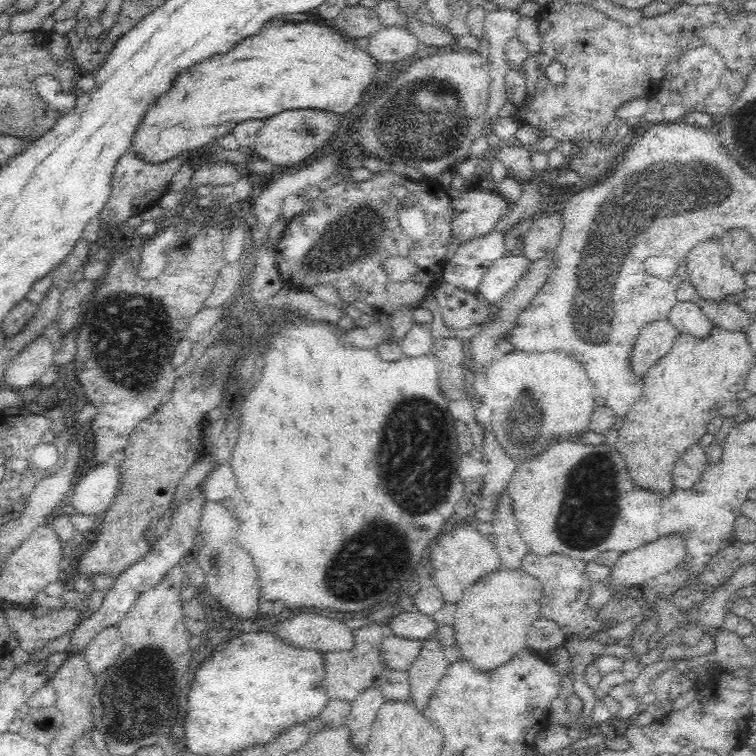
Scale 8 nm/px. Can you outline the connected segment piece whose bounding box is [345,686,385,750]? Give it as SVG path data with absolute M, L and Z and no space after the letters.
M373 686L358 694L358 698L351 702L350 716L346 719L345 725L350 733L351 742L358 750L366 750L372 722L384 702L382 691Z

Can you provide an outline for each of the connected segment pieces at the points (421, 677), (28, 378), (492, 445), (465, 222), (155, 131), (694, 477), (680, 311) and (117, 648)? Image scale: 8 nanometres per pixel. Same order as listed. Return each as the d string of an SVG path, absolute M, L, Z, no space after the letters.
M426 638L419 657L407 670L411 694L409 700L422 714L428 700L434 696L440 678L444 676L448 664L444 652L445 648L436 639Z
M44 334L35 338L24 350L21 350L8 364L3 374L4 385L13 389L24 389L39 384L40 378L48 372L53 364L55 350L50 340Z
M486 427L484 440L484 449L482 451L484 457L483 462L488 467L488 473L483 476L482 500L490 498L495 504L501 500L502 494L507 491L510 476L515 472L518 464L500 447L500 443L494 437L494 430Z
M476 185L464 188L458 197L452 197L453 217L451 220L451 232L458 236L460 244L472 238L489 234L495 231L498 220L511 208L508 199L496 192L480 189Z
M274 18L266 22L258 34L244 38L226 54L214 54L210 58L204 58L204 62L184 68L174 78L172 88L150 104L148 114L144 114L144 118L136 127L131 152L146 162L160 164L175 156L189 154L194 148L206 146L213 140L226 136L236 124L250 118L262 120L284 110L296 108L318 108L336 114L348 112L356 107L362 92L375 80L374 76L378 70L376 63L377 60L367 51L358 45L354 46L350 40L344 40L336 28L332 30L328 24L284 24L284 20Z
M697 443L688 448L676 462L672 472L672 482L674 482L676 490L693 488L709 464L709 458L701 444Z
M677 301L672 307L668 320L680 333L704 338L712 334L715 324L706 316L698 303L692 301Z
M115 625L102 628L84 652L88 670L96 677L100 676L104 670L114 666L122 649L123 640L118 627Z

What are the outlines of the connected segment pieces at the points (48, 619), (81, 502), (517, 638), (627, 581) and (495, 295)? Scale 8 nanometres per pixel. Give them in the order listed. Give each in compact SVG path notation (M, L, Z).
M54 605L53 609L45 610L41 617L34 616L34 611L18 608L3 609L6 623L10 627L10 638L20 641L20 647L30 654L41 650L55 638L64 636L81 623L81 611Z
M112 460L106 465L92 468L76 480L67 501L67 510L94 516L110 508L120 490L118 467L117 461Z
M500 568L486 579L480 579L467 586L463 597L456 604L455 614L451 619L455 644L458 646L461 657L466 658L474 666L474 670L480 670L480 672L492 672L494 668L498 668L514 658L522 648L528 647L529 627L541 616L539 610L542 595L541 582L524 573L522 569L510 571L510 569Z
M678 533L665 534L634 550L620 554L619 560L611 567L611 578L606 584L610 589L615 588L615 586L620 586L620 588L639 587L647 580L678 567L685 558L684 554L686 554L686 537L678 535Z
M524 255L502 256L486 270L476 294L491 306L500 302L527 272L531 260Z

